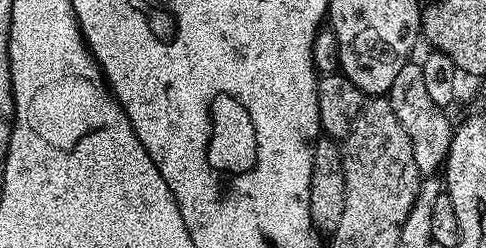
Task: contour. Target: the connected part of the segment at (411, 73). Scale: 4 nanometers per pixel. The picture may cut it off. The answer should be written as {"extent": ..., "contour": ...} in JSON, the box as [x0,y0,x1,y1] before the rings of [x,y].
{"extent":[386,61,454,176],"contour":[[[409,61],[406,65],[402,65],[402,69],[398,69],[398,77],[394,77],[386,97],[390,101],[394,113],[398,113],[398,121],[402,121],[402,125],[410,137],[415,164],[418,165],[421,176],[435,176],[437,174],[435,171],[439,167],[441,170],[445,166],[448,150],[452,145],[454,123],[444,116],[445,108],[430,99],[429,91],[425,88],[421,64]]]}

